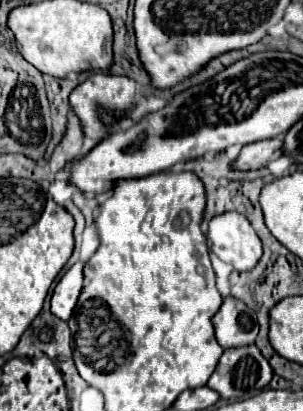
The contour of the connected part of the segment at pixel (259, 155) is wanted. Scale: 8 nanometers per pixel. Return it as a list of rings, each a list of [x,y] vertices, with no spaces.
[[[262,139],[260,143],[250,143],[242,149],[240,157],[236,159],[236,169],[260,169],[266,167],[270,161],[278,159],[284,151],[284,139]]]

